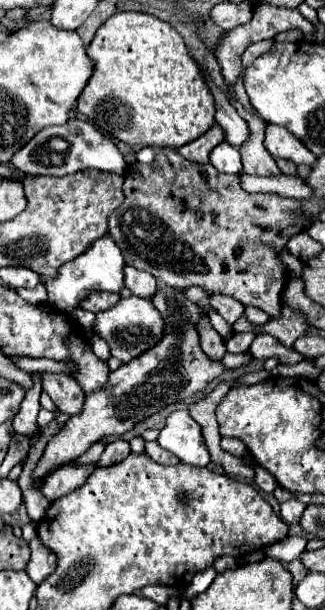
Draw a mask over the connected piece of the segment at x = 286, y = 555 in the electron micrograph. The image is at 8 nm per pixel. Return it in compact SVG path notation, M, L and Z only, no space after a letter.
M286 537L270 547L264 549L264 555L270 557L270 559L276 559L276 561L284 561L284 563L290 563L294 559L298 559L306 547L306 537Z

